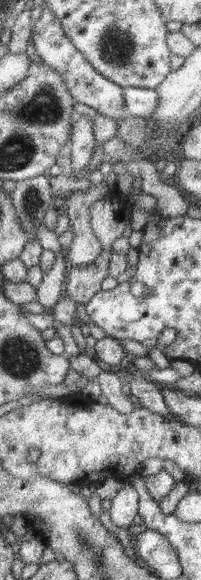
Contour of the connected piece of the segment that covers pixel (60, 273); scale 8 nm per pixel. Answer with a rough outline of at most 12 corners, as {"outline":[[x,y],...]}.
{"outline":[[62,248],[42,273],[36,300],[53,314],[70,269]]}

